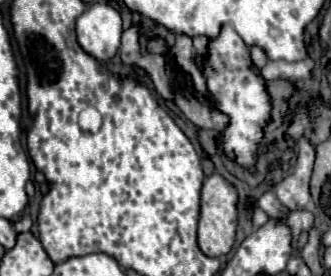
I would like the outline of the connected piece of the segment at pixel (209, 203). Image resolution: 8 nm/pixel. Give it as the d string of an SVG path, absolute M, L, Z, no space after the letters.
M211 174L205 178L201 188L201 214L199 214L199 230L197 230L197 242L205 256L217 258L231 250L235 240L235 228L237 228L237 192L235 188L225 182L219 174Z

